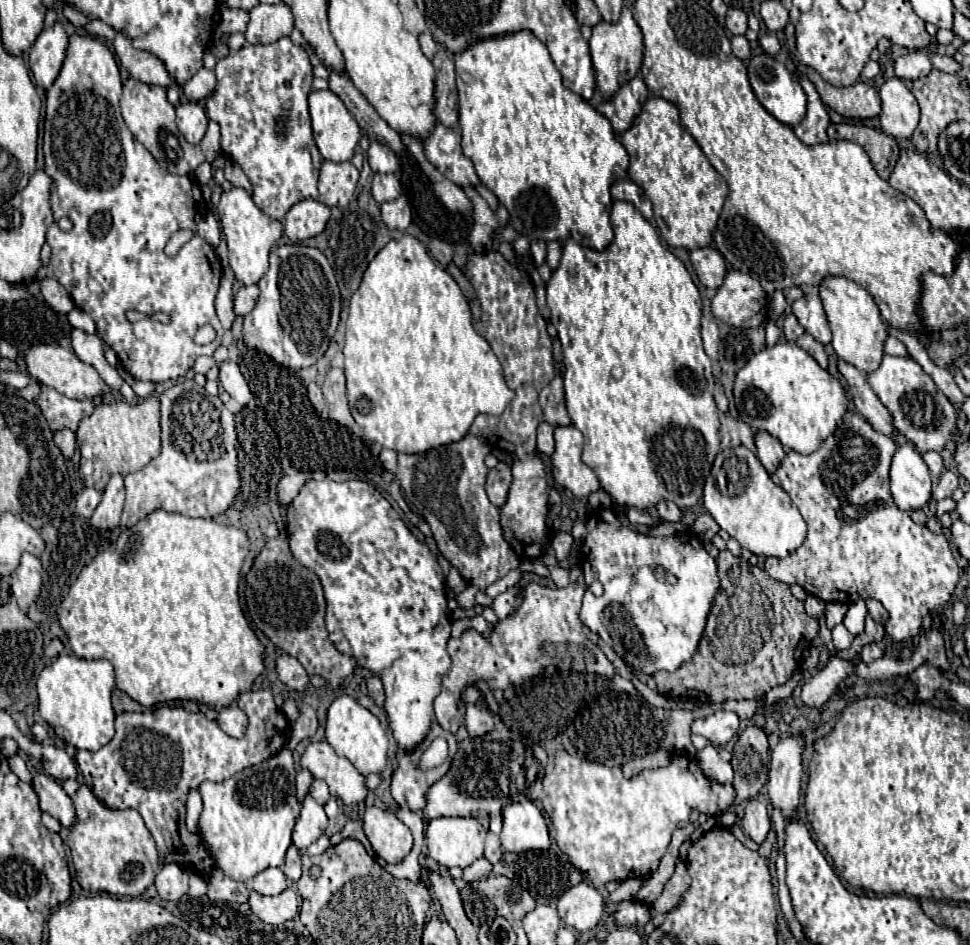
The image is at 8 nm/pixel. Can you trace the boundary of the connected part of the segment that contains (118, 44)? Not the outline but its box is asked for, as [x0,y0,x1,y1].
[113,33,175,87]

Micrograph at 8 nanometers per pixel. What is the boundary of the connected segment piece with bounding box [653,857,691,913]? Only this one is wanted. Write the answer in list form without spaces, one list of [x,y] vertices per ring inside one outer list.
[[[679,857],[673,877],[667,881],[667,885],[661,891],[661,895],[653,901],[653,909],[659,911],[659,913],[667,913],[667,911],[675,909],[677,903],[679,903],[679,899],[681,899],[681,895],[689,889],[689,883],[691,883],[691,877],[687,875],[685,859]]]

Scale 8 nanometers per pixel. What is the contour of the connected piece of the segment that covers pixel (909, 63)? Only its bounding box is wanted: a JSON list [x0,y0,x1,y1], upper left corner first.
[895,51,933,79]

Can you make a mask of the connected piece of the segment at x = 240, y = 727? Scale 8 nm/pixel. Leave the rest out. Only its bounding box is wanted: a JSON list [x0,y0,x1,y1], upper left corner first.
[215,705,247,737]

